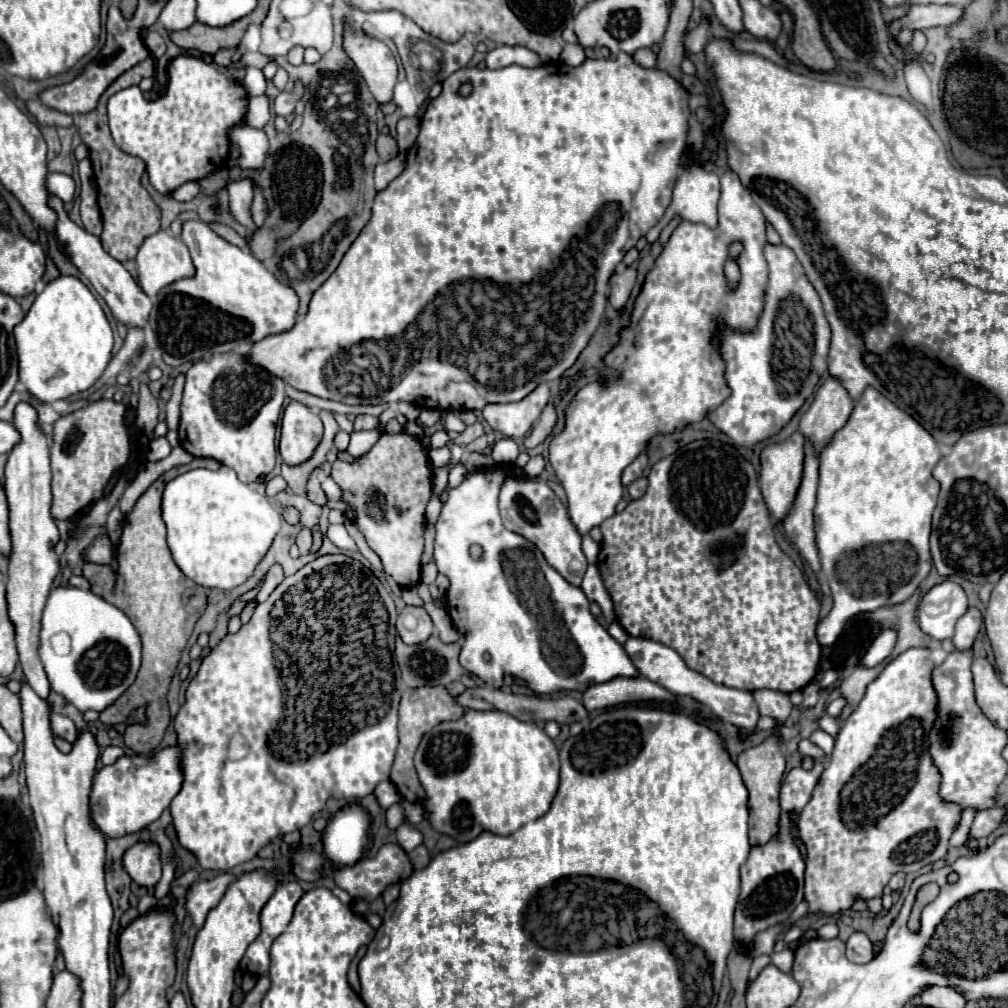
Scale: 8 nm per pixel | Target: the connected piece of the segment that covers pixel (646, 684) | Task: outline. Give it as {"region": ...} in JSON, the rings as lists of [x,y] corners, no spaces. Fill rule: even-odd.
{"region":[[[613,678],[603,684],[593,684],[583,694],[587,710],[611,708],[627,702],[667,702],[675,704],[675,696],[663,686],[649,682],[647,678]]]}

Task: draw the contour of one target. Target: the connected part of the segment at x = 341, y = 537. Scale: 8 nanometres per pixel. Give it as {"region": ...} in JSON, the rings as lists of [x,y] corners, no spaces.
{"region":[[[331,524],[329,526],[329,530],[327,530],[327,538],[335,544],[335,546],[339,546],[343,552],[357,552],[357,546],[355,546],[355,540],[347,534],[347,530],[345,530],[345,526],[343,524]]]}

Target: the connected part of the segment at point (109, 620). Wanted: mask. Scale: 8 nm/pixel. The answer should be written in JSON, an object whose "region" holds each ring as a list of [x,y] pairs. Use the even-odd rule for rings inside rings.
{"region":[[[73,586],[51,588],[41,616],[39,658],[51,688],[79,712],[109,708],[133,682],[141,666],[141,640],[131,620],[113,604]]]}

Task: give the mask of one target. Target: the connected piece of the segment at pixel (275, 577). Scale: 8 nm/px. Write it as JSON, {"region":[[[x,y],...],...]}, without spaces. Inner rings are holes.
{"region":[[[273,564],[273,566],[269,568],[269,572],[267,572],[267,578],[265,578],[265,584],[263,584],[261,592],[257,594],[257,602],[267,600],[269,594],[283,582],[283,578],[285,578],[285,574],[283,574],[283,566],[281,566],[281,564]]]}

